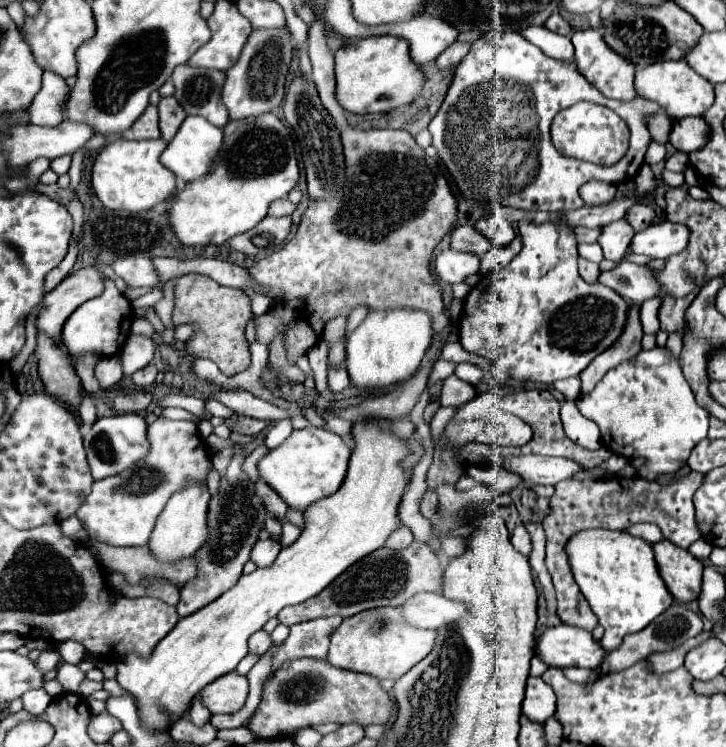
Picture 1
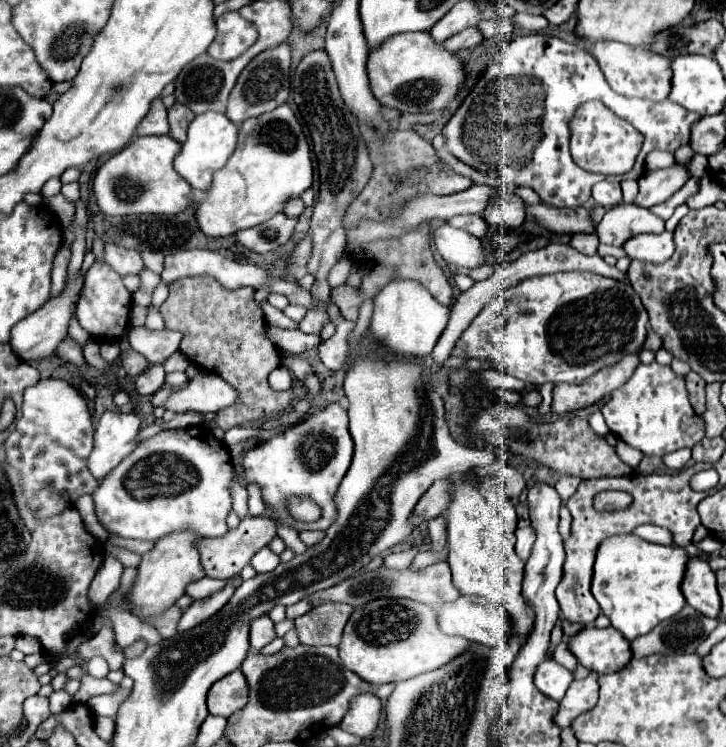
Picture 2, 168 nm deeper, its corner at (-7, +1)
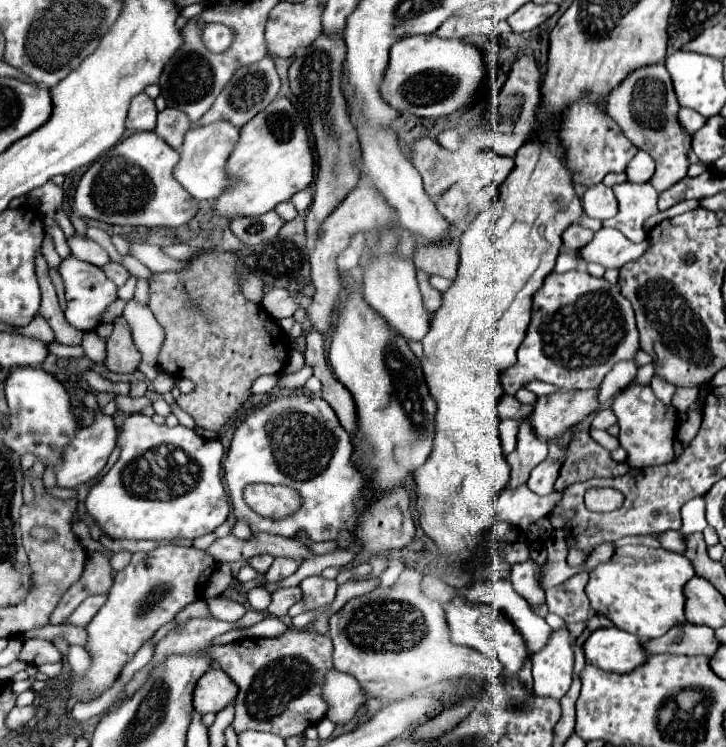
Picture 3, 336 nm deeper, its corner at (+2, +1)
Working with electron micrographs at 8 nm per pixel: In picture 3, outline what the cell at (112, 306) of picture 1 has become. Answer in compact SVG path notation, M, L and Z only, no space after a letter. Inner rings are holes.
M68 257L60 263L60 275L62 275L64 287L66 287L66 301L68 301L66 319L68 319L68 323L80 331L94 331L98 327L104 311L118 299L118 287L106 277L106 273L100 267L80 261L76 257Z

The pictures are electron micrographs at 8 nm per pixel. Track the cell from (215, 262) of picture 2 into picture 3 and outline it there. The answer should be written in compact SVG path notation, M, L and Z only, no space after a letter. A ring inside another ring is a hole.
M132 245L130 249L132 257L136 257L138 261L142 261L148 269L152 269L154 273L166 273L166 271L182 271L188 267L188 261L180 261L174 259L170 255L166 255L160 247L156 245Z

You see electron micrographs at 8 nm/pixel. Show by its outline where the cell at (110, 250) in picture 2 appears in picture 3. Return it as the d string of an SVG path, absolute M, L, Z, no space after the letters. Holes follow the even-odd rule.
M74 235L70 241L70 251L76 259L80 261L86 261L86 263L92 263L92 265L98 265L98 267L104 267L110 263L110 255L92 239L88 239L86 235Z

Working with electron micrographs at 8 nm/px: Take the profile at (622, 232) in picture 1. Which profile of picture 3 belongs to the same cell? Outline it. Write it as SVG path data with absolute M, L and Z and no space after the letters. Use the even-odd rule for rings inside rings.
M622 183L614 185L614 195L618 199L618 213L612 219L604 221L604 227L620 229L630 241L640 243L646 237L644 223L658 213L656 201L658 193L652 185L646 183Z

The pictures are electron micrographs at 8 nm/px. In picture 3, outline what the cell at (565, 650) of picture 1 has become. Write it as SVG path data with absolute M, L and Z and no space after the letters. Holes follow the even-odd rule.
M616 627L596 629L584 641L582 649L588 663L592 663L598 669L614 673L632 671L646 659L640 639Z

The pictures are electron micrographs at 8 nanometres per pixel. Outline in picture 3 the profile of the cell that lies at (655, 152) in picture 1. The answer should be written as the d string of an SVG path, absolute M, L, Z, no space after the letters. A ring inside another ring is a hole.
M638 151L636 157L630 161L626 175L632 183L646 183L654 175L654 159L648 153Z

